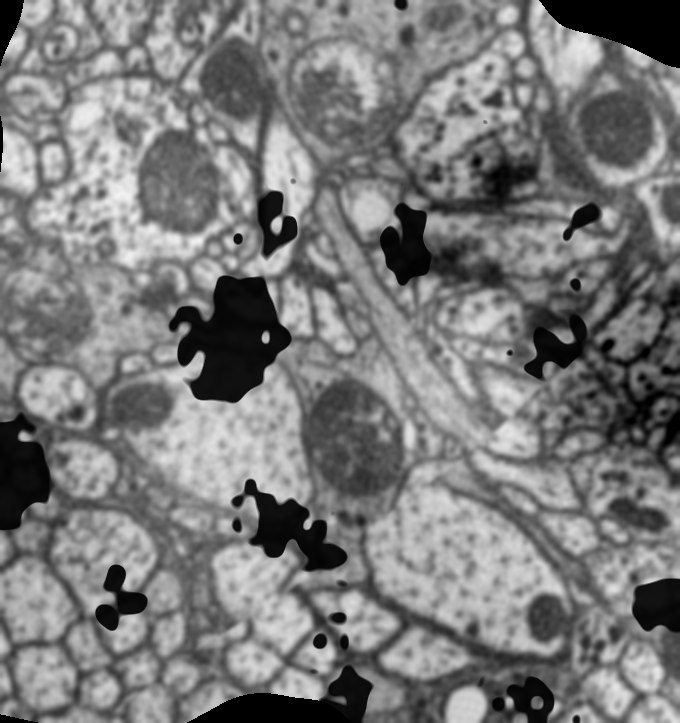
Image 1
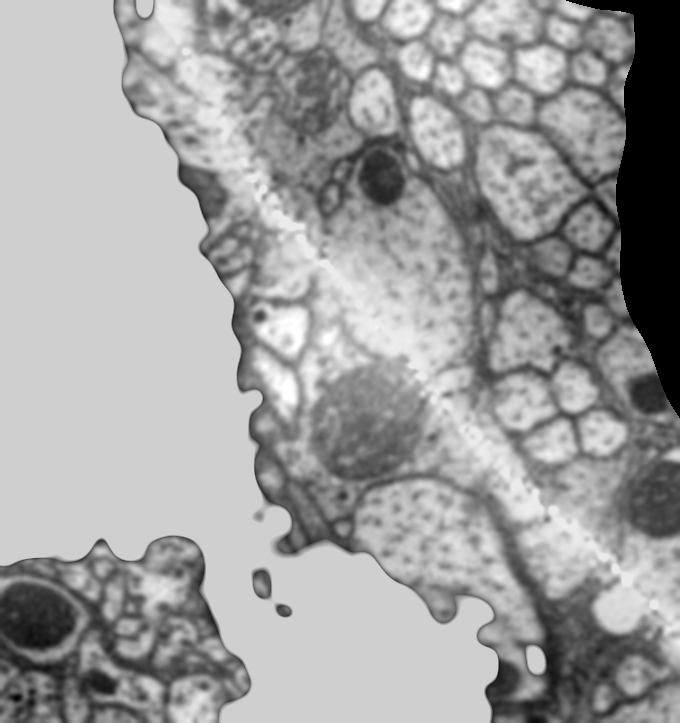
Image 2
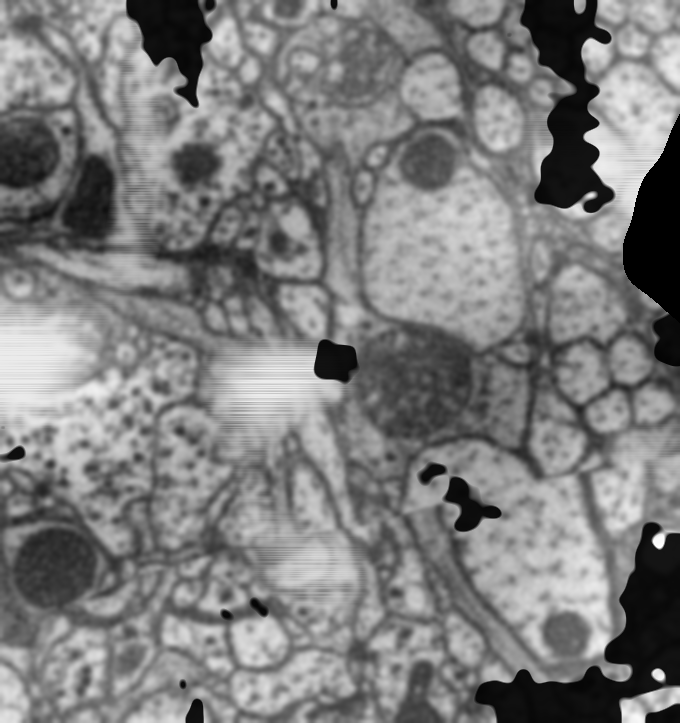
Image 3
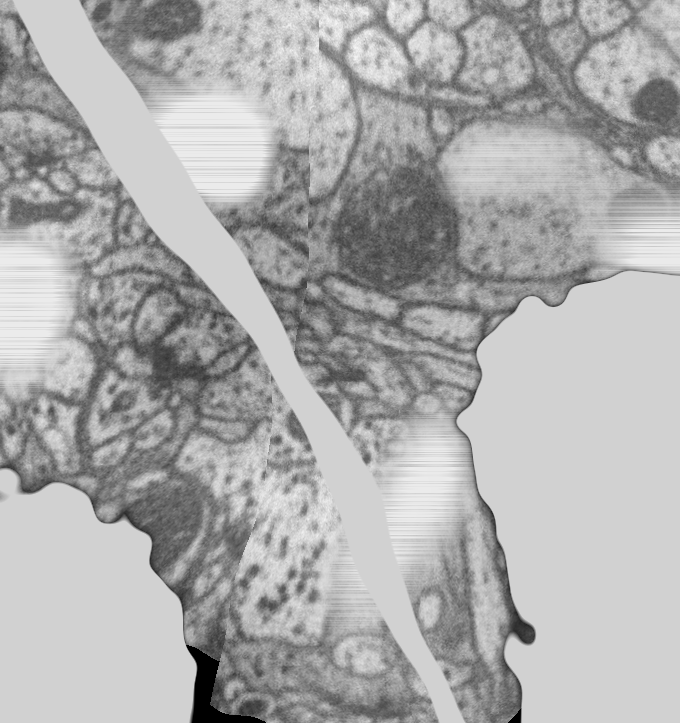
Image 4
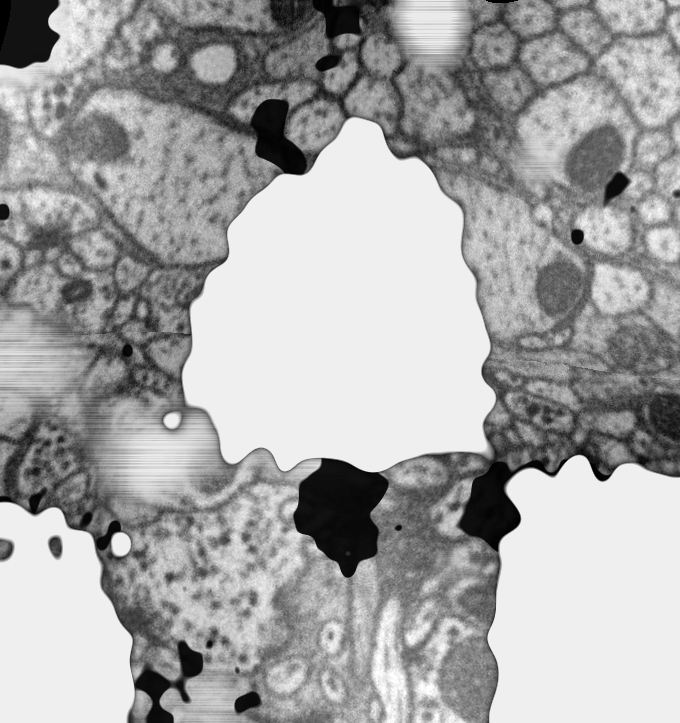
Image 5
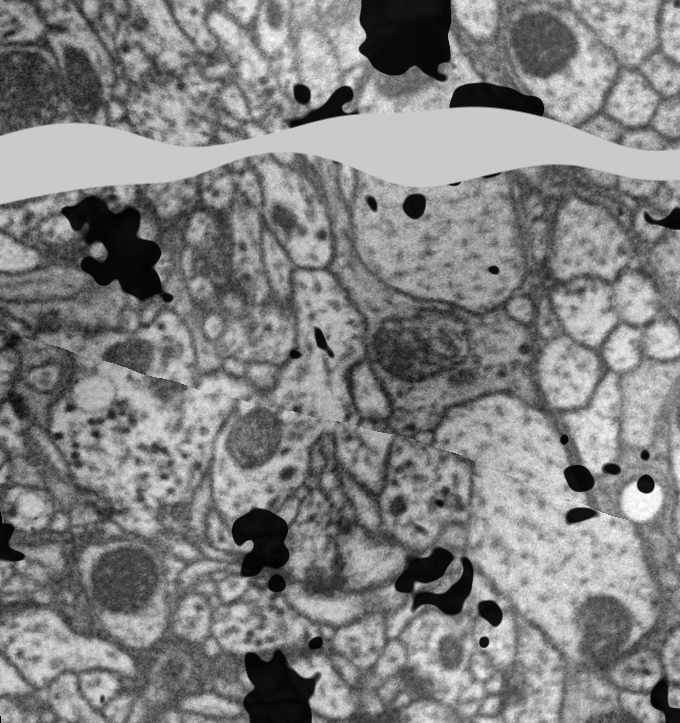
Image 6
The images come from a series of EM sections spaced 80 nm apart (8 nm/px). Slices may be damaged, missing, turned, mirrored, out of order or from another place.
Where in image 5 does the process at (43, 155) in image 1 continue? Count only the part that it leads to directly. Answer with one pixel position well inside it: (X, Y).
(617, 453)

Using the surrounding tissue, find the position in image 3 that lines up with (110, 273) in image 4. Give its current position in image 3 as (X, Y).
(356, 619)

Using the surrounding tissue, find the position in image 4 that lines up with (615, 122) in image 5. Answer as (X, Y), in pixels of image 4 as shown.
(665, 70)

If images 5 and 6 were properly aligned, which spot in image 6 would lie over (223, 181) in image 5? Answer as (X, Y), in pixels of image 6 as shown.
(515, 468)

